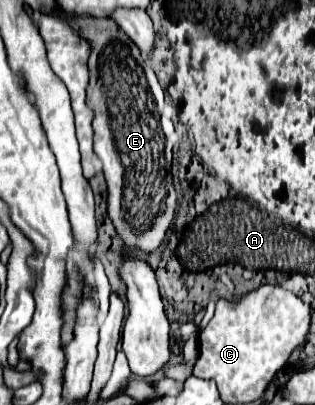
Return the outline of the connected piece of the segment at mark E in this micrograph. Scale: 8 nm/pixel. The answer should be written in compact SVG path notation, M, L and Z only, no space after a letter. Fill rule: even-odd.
M80 17L72 23L76 29L84 33L84 37L92 45L92 55L88 61L90 69L90 85L88 85L88 107L94 109L94 151L102 161L102 171L106 177L108 189L108 217L122 239L124 249L130 247L142 253L152 253L162 247L166 241L166 231L172 227L178 211L178 193L172 177L172 147L174 143L168 141L168 135L162 127L162 107L164 107L164 91L150 67L144 63L138 47L124 35L118 23L108 19L90 19Z

